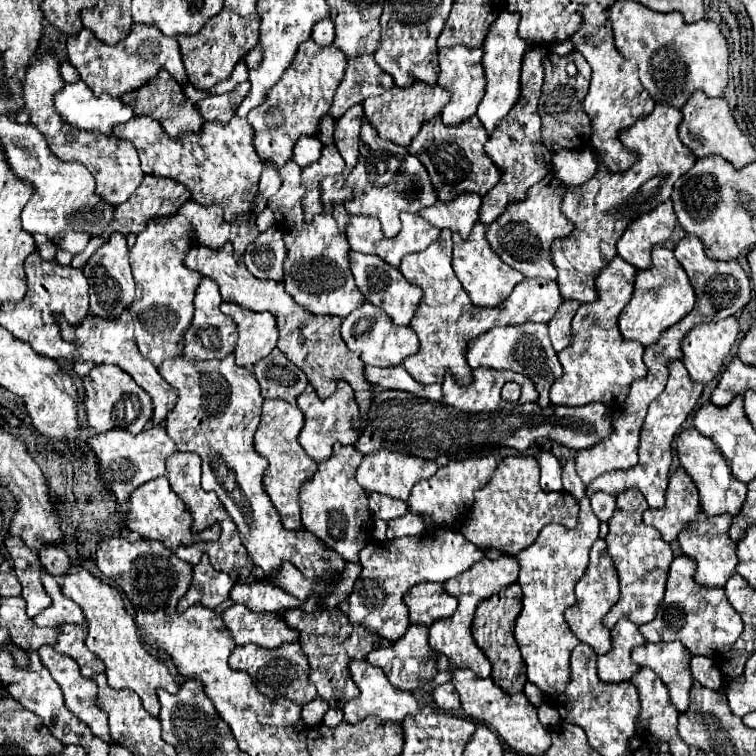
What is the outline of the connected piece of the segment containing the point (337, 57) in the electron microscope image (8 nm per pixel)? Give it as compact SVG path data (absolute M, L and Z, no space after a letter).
M313 39L301 43L299 51L295 53L295 61L291 61L291 67L287 67L279 83L271 87L271 91L267 91L267 99L247 115L247 121L257 131L253 143L265 167L259 181L259 195L263 199L271 199L271 195L279 191L279 167L283 167L285 161L293 157L293 147L297 139L301 135L313 137L319 133L319 119L331 109L335 89L339 87L345 73L345 63L347 57L335 45L321 47Z

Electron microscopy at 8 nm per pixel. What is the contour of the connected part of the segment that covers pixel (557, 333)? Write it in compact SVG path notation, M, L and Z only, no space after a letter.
M565 301L561 305L559 313L549 321L549 335L551 335L553 349L557 353L563 351L571 343L571 319L575 317L575 313L577 313L579 307L581 307L581 303Z

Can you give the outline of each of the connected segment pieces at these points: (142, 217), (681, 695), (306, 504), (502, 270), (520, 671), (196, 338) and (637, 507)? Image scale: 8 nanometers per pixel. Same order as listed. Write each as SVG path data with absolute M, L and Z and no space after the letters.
M149 177L137 187L137 233L145 229L149 219L173 215L179 207L189 201L191 193L173 179Z
M645 643L635 647L631 653L633 661L639 667L653 669L661 681L667 685L671 703L685 713L689 707L689 689L693 687L695 679L689 669L691 653L681 643Z
M333 445L333 455L327 463L319 463L317 473L301 487L299 505L301 519L309 533L315 533L319 541L337 551L343 561L359 563L359 551L371 543L373 515L367 505L367 495L355 481L355 471L363 455L353 445Z
M475 223L473 231L467 239L453 235L453 269L459 277L459 281L463 283L465 291L469 293L473 305L477 305L477 307L497 307L511 295L513 287L525 279L523 275L519 275L519 271L505 265L501 261L501 257L489 247L489 243L485 239L483 223Z
M517 583L505 587L501 593L493 595L491 599L479 603L475 619L473 619L473 639L475 643L481 647L481 651L487 655L487 659L493 665L493 675L491 679L509 695L513 693L521 693L525 683L527 683L527 675L525 675L525 663L521 659L517 641L513 637L513 627L515 627L515 619L521 613L521 587Z
M203 277L201 285L197 289L197 295L195 295L195 317L193 317L191 327L185 331L183 355L187 359L223 359L235 351L237 327L231 317L221 313L221 309L219 309L221 303L223 303L223 299L221 299L217 283L209 277Z
M625 491L617 497L617 509L609 519L609 535L605 537L605 541L621 583L621 597L603 619L609 629L613 629L619 619L629 619L635 625L653 621L657 607L665 595L665 581L669 565L673 561L673 551L671 545L661 539L661 533L655 527L647 527L643 523L641 517L647 507L649 505L643 499L641 491Z

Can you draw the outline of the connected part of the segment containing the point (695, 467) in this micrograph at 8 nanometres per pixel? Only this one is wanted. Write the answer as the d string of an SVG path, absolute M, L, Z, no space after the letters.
M691 427L691 429L685 429L677 439L677 455L679 455L681 467L687 471L687 475L693 479L693 483L699 491L701 509L707 515L729 513L731 517L735 517L739 513L739 507L743 507L743 503L745 503L747 485L733 477L729 463L723 459L721 451L717 451L715 443L711 443L711 439L703 437L697 429Z

